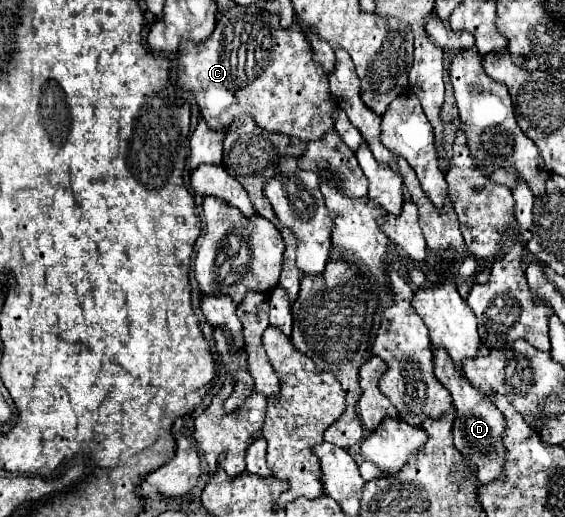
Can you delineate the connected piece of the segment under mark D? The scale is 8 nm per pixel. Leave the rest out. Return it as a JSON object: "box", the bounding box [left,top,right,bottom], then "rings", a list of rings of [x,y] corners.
{"box":[435,349,505,495],"rings":[[[435,349],[435,377],[439,383],[451,393],[453,405],[457,411],[455,423],[453,423],[453,443],[457,451],[477,467],[477,483],[475,483],[475,493],[479,495],[479,487],[493,483],[495,479],[505,477],[505,445],[503,445],[503,433],[505,433],[505,419],[501,411],[479,391],[475,389],[465,377],[461,377],[449,355],[443,349]]]}

